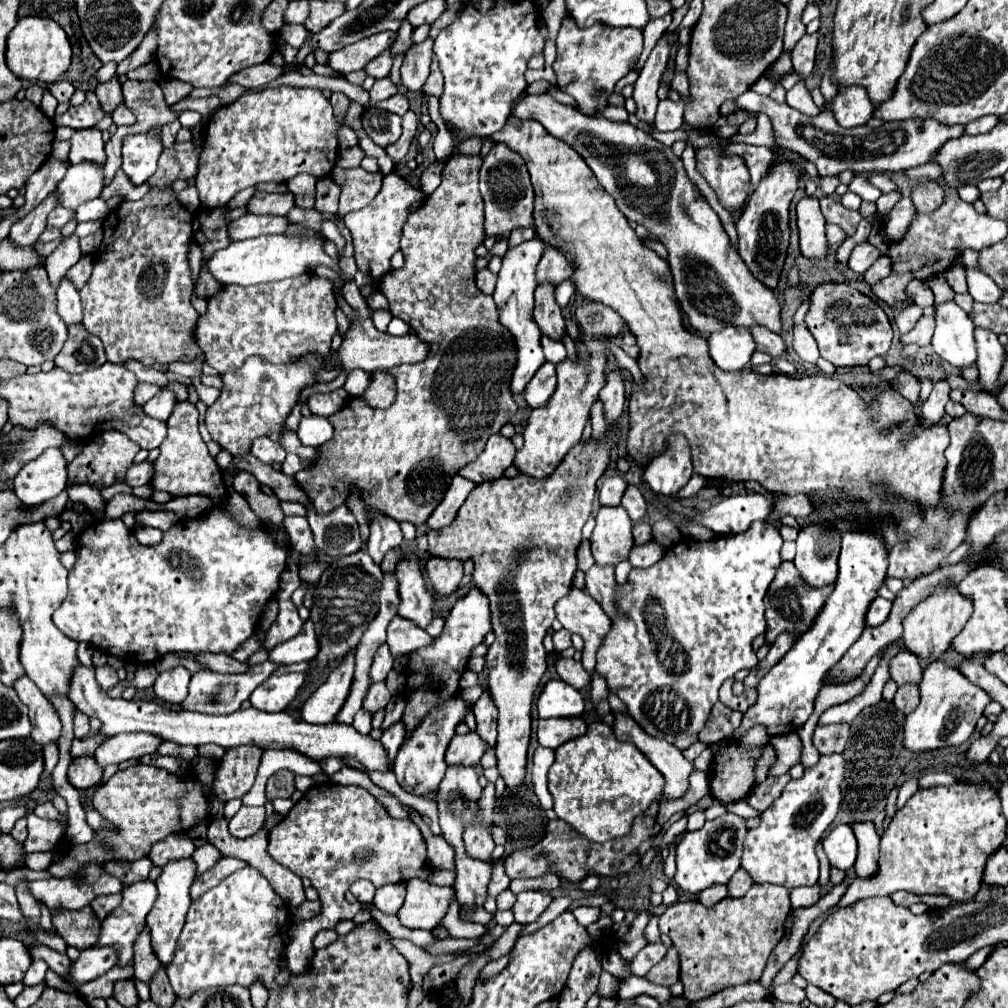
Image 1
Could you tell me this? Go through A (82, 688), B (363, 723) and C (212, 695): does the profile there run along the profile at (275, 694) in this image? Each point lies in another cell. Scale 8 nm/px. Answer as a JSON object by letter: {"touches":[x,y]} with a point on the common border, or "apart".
{"A":{"touches":[266,711]},"B":"apart","C":{"touches":[260,684]}}

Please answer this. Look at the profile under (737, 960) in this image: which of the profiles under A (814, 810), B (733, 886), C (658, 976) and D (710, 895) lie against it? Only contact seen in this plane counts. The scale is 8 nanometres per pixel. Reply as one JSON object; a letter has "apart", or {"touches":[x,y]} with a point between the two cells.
{"A":{"touches":[773,883]},"B":{"touches":[742,895]},"C":{"touches":[679,960]},"D":{"touches":[709,906]}}

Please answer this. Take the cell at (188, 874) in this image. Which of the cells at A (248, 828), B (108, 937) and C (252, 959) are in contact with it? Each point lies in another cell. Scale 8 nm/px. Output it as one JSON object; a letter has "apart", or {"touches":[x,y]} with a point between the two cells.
{"A":"apart","B":{"touches":[152,903]},"C":{"touches":[179,934]}}

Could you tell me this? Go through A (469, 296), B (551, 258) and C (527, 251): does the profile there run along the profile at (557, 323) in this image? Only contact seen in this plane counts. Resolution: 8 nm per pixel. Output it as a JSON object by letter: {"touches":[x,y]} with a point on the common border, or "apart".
{"A":"apart","B":{"touches":[548,281]},"C":{"touches":[533,311]}}

